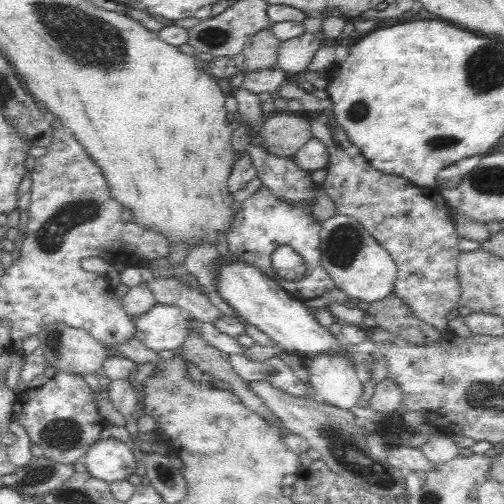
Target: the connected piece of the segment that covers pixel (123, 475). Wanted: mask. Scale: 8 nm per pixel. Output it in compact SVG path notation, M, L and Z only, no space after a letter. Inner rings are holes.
M112 437L93 444L82 461L90 476L108 484L127 479L137 468L131 444Z

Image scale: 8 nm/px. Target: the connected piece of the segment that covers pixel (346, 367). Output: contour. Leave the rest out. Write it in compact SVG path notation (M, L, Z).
M324 353L307 361L312 389L319 403L328 404L345 412L360 405L362 384L344 355Z

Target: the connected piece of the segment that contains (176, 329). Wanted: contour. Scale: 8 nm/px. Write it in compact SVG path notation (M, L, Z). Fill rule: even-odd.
M156 303L135 322L135 338L152 352L159 354L164 350L173 350L173 352L179 353L188 332L187 317L176 306Z

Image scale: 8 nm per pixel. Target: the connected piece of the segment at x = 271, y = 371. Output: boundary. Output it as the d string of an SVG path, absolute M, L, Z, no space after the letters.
M242 353L227 356L238 376L247 383L266 381L273 388L292 396L306 400L308 398L306 385L298 379L294 371L282 359L272 356L264 362L252 362Z

